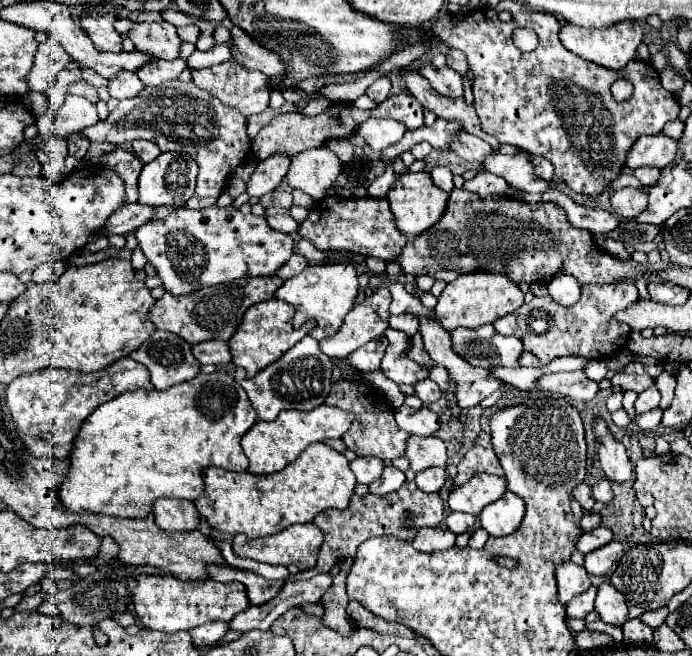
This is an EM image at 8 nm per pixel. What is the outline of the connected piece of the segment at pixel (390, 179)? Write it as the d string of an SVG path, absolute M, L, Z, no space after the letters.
M384 159L384 165L386 167L384 174L378 180L373 181L367 189L367 195L369 192L370 197L386 197L389 189L395 183L394 161Z

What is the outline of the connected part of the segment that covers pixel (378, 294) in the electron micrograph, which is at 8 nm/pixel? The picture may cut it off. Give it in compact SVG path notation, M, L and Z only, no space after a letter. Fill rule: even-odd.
M386 287L374 291L360 305L356 305L342 323L342 329L334 337L320 343L322 353L328 357L346 357L364 343L378 339L388 329L388 305L392 297Z

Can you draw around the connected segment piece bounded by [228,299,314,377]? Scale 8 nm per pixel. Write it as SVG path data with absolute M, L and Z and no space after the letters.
M270 299L266 303L256 303L244 315L238 333L228 341L232 363L246 369L246 377L254 377L260 369L278 361L288 349L292 349L302 337L306 337L314 329L314 321L306 321L300 329L292 327L292 307L288 303Z

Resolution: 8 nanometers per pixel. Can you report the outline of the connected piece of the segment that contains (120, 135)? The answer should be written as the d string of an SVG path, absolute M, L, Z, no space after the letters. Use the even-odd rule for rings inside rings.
M174 79L166 81L164 87L144 87L134 99L120 101L116 111L80 135L84 135L90 143L124 143L148 139L154 141L162 151L184 151L200 167L196 195L216 199L222 193L228 175L250 155L252 143L246 127L248 121L244 115L224 107L216 97L200 91L192 81L182 83Z

